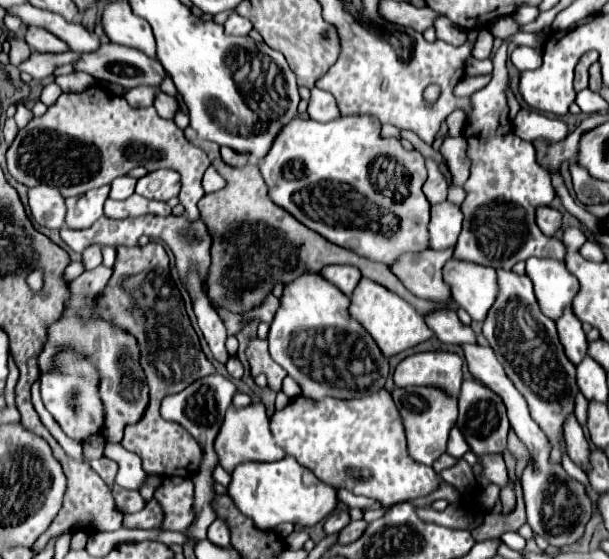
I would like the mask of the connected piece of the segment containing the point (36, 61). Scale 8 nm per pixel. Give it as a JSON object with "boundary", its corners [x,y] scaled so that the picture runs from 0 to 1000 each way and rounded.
{"boundary":[[[107,91],[107,95],[51,95],[51,102],[44,109],[38,109],[31,116],[31,127],[48,131],[54,141],[74,141],[80,134],[87,134],[87,127],[97,116],[120,116],[133,106],[133,95],[123,91]]]}

